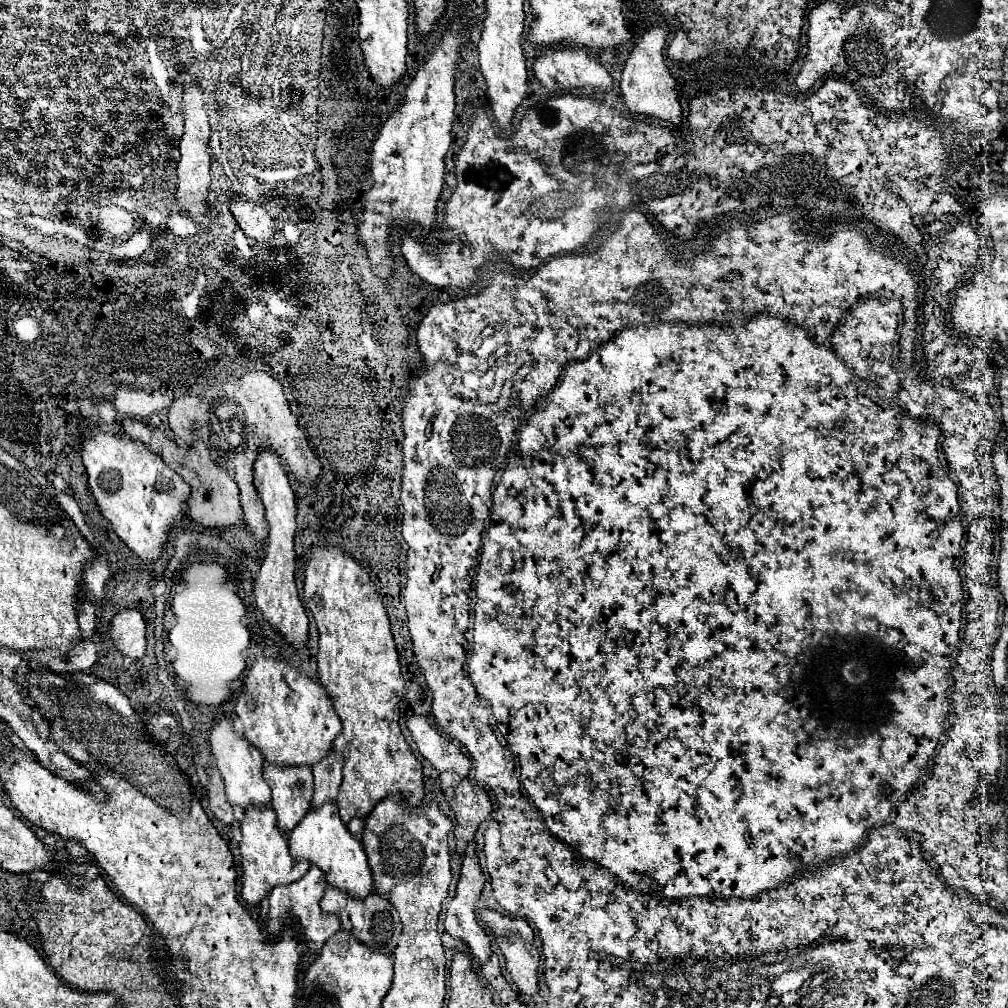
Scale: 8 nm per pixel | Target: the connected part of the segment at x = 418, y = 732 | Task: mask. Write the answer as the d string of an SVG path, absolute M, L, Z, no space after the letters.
M412 716L406 722L410 736L416 744L416 750L438 770L450 770L460 774L462 778L470 772L470 760L460 748L460 744L454 744L448 734L442 734L434 724L430 724L424 716Z

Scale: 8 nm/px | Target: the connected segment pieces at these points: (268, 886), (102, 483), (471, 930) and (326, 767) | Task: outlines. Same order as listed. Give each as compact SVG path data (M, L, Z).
M248 808L246 818L242 822L242 842L240 842L240 866L242 866L242 898L254 906L260 904L274 886L280 884L292 884L296 880L300 880L310 864L304 860L296 862L290 860L290 850L288 850L288 840L280 834L278 826L276 826L276 814L272 808Z
M96 432L82 442L82 460L88 472L90 490L102 514L112 522L114 532L142 560L154 562L164 554L168 534L186 512L190 486L172 472L160 456L130 438Z
M470 842L470 846L466 848L466 854L464 854L464 862L462 862L462 872L460 872L460 880L458 880L458 886L456 886L456 896L452 898L452 902L448 904L448 910L446 910L446 916L444 916L444 930L454 936L454 938L460 938L472 952L472 956L480 962L480 966L490 958L492 950L490 950L490 936L484 932L484 928L478 924L476 920L476 902L480 898L480 892L482 892L482 886L484 886L484 874L482 874L482 868L480 868L480 862L478 862L478 856L476 856L476 850L474 850L474 842Z
M328 752L328 756L312 766L314 772L314 798L312 808L320 808L324 802L336 800L338 788L342 784L342 760L336 752Z

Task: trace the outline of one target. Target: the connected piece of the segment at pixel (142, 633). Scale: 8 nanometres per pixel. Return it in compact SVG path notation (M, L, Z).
M120 610L110 624L110 638L116 644L116 650L130 658L138 660L146 652L146 624L138 610Z

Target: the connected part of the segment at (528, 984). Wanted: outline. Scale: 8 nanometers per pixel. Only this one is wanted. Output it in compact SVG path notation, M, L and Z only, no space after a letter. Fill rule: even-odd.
M484 910L482 912L482 920L484 924L494 932L498 946L506 958L506 970L512 976L514 984L522 986L522 994L534 996L538 992L538 962L540 962L540 954L534 948L534 930L530 928L530 924L523 918L510 918L510 916L502 916L496 910Z

